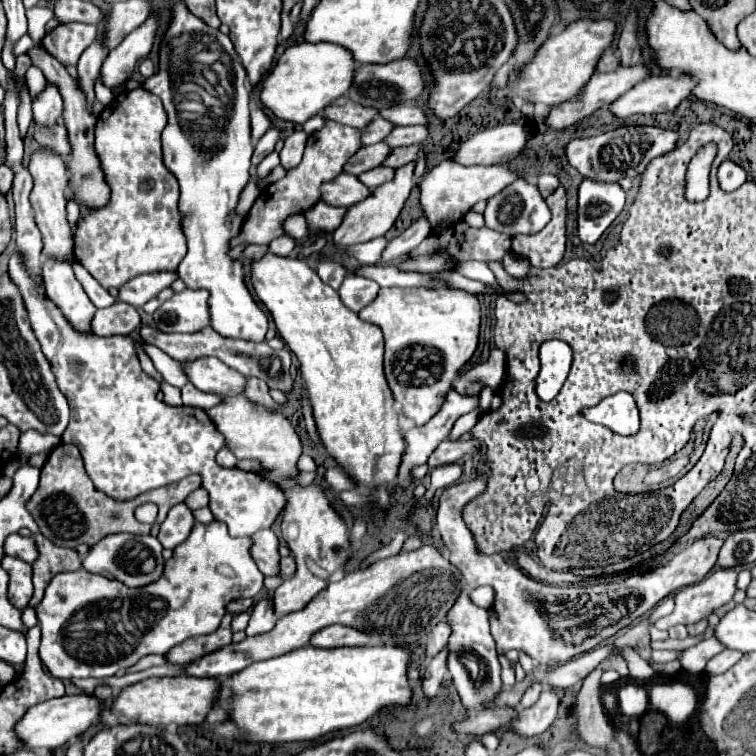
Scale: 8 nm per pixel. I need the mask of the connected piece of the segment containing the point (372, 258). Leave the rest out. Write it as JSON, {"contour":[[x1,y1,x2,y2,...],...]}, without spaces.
{"contour":[[376,237,370,239,366,243,356,243,356,245,348,245,346,247,346,255,354,257,360,265,372,265,380,261,380,253,386,247,386,239,384,237]]}

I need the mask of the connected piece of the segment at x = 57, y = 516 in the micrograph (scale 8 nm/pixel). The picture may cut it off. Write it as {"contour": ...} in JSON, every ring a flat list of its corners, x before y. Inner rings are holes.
{"contour":[[58,445,46,459,46,465,42,467,40,473,40,481,34,497,30,497,30,501,26,501,26,509,30,509,34,521,38,523,40,533,54,541,56,545,62,547,76,547,80,543,84,545,94,545,98,539,110,535,110,533,138,533,138,535,148,535,150,533,150,525,142,525,134,519,134,509,146,501,156,503,160,513,158,513,158,523,162,523,166,519,166,513,182,503,186,499,186,495,194,489,198,489,202,483,200,475,190,475,174,485,166,485,166,487,158,487,158,489,150,489,130,501,114,501,112,497,106,497,106,493,98,491,94,487,94,483,90,481,84,463,82,463,82,455,78,451,76,445]]}

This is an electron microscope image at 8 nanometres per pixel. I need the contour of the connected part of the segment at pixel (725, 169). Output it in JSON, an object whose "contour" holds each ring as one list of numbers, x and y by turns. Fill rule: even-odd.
{"contour":[[726,159,718,169,718,181,720,181,720,187,724,191,738,189,746,181,746,177,748,177,746,171,738,163,734,163,730,159]]}

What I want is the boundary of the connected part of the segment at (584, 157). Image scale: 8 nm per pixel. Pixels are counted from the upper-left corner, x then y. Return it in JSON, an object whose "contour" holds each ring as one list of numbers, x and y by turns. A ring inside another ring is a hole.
{"contour":[[620,127,614,131,608,131,598,137,590,139,574,139,566,145,566,157,574,169,578,169,584,177,590,177,594,181,618,181,622,177,638,177,646,165,668,151,672,151,678,143,676,131,666,131,660,127]]}

